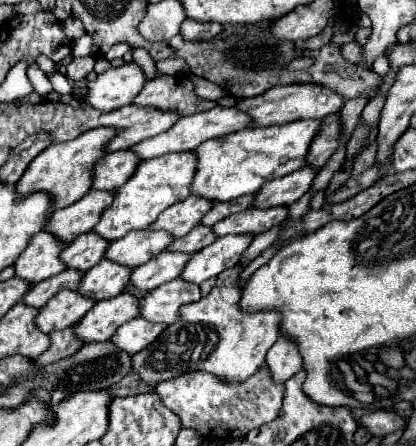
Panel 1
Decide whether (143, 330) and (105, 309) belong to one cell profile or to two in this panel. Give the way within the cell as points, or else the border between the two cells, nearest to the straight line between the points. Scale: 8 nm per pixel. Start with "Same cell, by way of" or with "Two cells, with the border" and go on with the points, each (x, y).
Two cells, with the border (112, 339), (112, 336), (122, 324), (130, 322), (130, 320), (140, 315)

